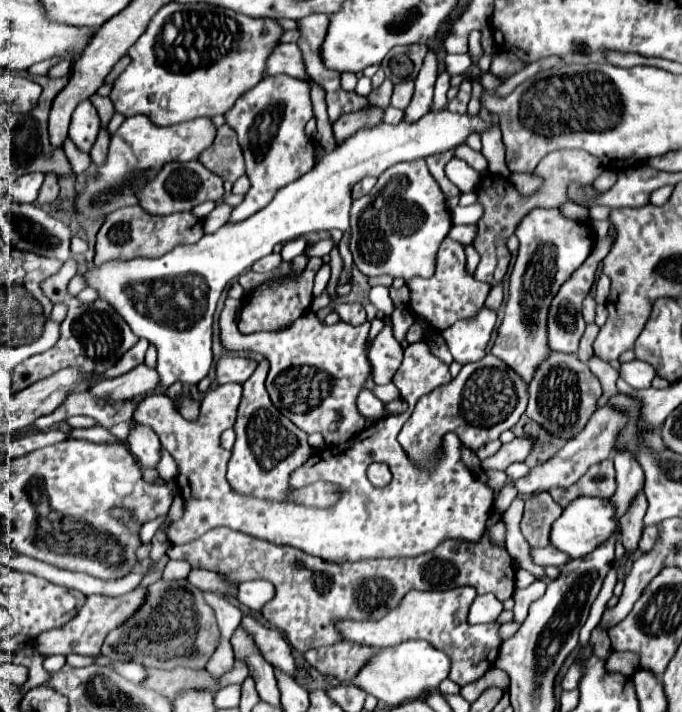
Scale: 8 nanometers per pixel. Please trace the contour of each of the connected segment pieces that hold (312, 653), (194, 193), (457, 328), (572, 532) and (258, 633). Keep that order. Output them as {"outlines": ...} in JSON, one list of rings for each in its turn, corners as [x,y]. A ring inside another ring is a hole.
{"outlines":[[[[347,640],[305,652],[305,660],[317,672],[323,676],[337,676],[341,682],[351,682],[371,656],[373,648]]],[[[189,160],[189,162],[173,162],[165,164],[163,170],[147,182],[141,192],[137,194],[141,208],[145,208],[149,214],[175,214],[175,212],[185,212],[193,210],[197,204],[205,200],[221,200],[223,198],[223,180],[209,172],[199,160]]],[[[483,306],[477,310],[477,316],[471,316],[469,320],[459,320],[457,324],[441,332],[455,362],[469,364],[485,356],[485,348],[495,328],[495,316],[497,314],[491,308]]],[[[577,498],[573,504],[567,504],[563,508],[563,514],[553,522],[549,540],[551,544],[569,554],[571,558],[585,556],[597,548],[597,544],[605,542],[615,530],[615,520],[613,520],[613,506],[609,500],[597,500],[597,498]]],[[[243,616],[239,626],[245,628],[245,632],[253,632],[253,640],[257,640],[257,648],[261,648],[261,656],[265,656],[265,660],[275,670],[281,670],[291,678],[299,674],[299,668],[293,658],[293,650],[279,630],[265,628],[251,616]]]]}

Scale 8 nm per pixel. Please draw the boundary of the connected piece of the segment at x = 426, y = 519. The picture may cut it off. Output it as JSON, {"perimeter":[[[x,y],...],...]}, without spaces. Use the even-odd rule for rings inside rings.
{"perimeter":[[[425,342],[407,346],[403,364],[393,376],[393,384],[399,388],[403,398],[409,398],[409,410],[399,416],[383,416],[379,422],[353,436],[353,440],[311,456],[291,474],[293,488],[301,488],[317,480],[339,484],[345,494],[327,510],[237,496],[231,490],[225,478],[229,452],[221,448],[220,436],[235,424],[237,406],[241,402],[241,384],[225,384],[207,390],[201,400],[199,418],[193,422],[185,420],[165,394],[147,394],[137,404],[133,418],[151,426],[159,436],[161,446],[175,458],[179,470],[177,486],[185,500],[183,516],[165,528],[169,542],[187,544],[217,526],[225,526],[271,544],[301,548],[303,552],[329,562],[355,562],[365,558],[419,556],[437,548],[445,540],[481,540],[485,534],[485,520],[493,510],[493,490],[487,484],[481,484],[461,462],[461,440],[453,432],[445,434],[441,458],[429,468],[409,460],[407,452],[397,442],[397,434],[409,420],[417,400],[447,382],[451,382],[449,366],[435,358]],[[369,462],[387,462],[393,470],[393,480],[385,488],[375,488],[367,480],[365,470]]]}

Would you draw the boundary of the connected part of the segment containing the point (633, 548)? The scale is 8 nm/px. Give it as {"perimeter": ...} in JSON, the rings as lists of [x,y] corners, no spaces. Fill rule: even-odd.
{"perimeter":[[[639,494],[635,500],[633,500],[633,506],[629,508],[627,516],[621,520],[621,542],[625,546],[625,556],[623,558],[629,558],[633,556],[633,552],[637,552],[637,544],[639,544],[639,538],[641,538],[641,530],[643,530],[643,516],[645,516],[645,496]]]}

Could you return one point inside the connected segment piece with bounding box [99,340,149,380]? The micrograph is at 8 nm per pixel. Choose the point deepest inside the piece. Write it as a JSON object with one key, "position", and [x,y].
{"position":[134,357]}

